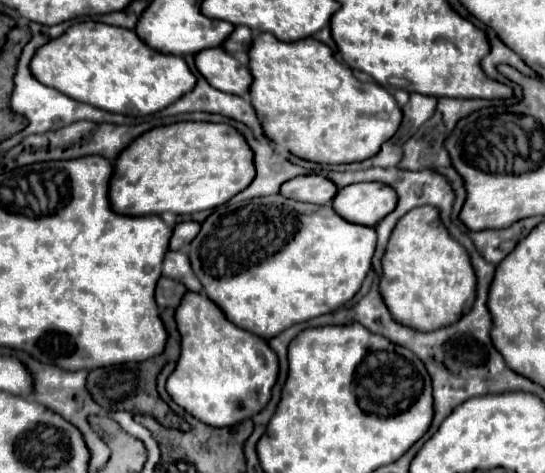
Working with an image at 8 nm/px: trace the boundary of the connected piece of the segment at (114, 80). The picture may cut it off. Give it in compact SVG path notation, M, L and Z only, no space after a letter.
M93 20L73 24L71 28L67 28L63 36L49 40L45 46L41 46L41 50L37 50L29 68L41 84L53 86L63 94L69 94L69 98L77 98L77 102L89 102L91 106L97 106L107 112L133 116L147 116L157 110L163 110L195 86L195 76L191 74L187 62L181 56L161 54L149 48L145 42L137 38L133 30Z

